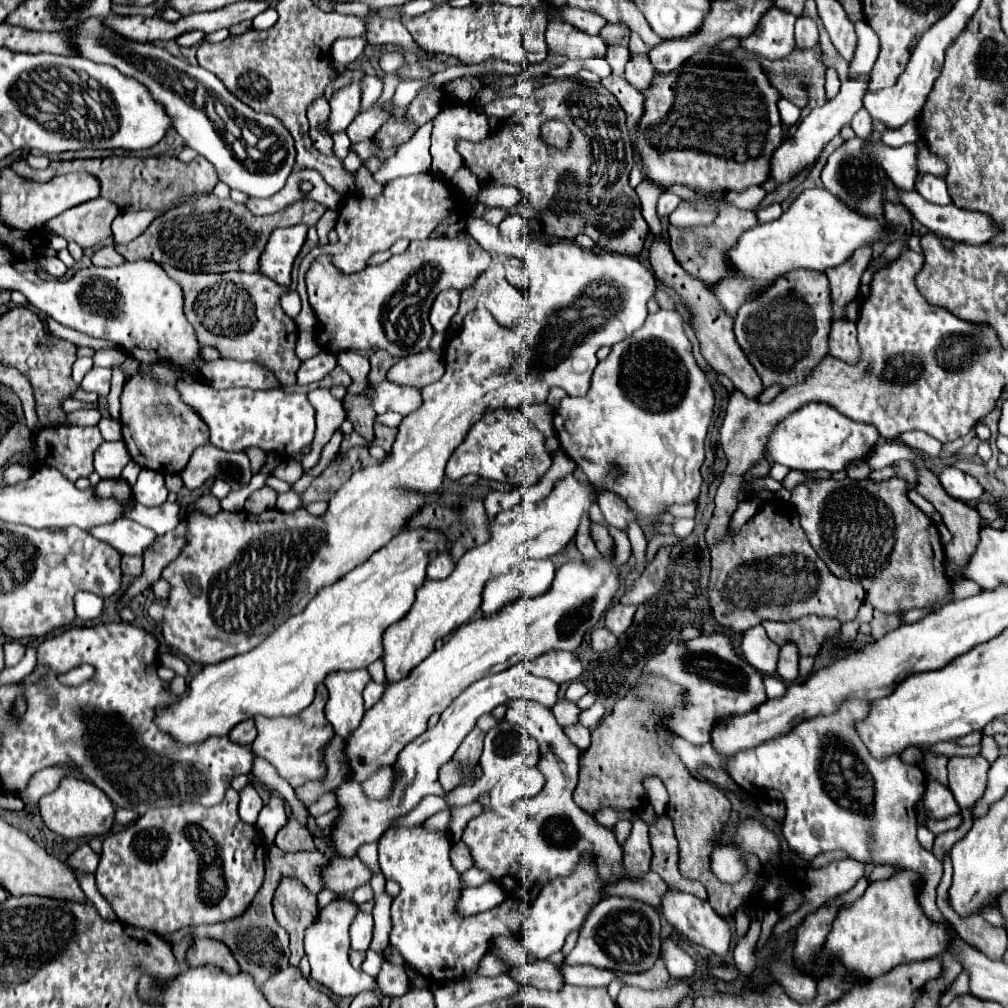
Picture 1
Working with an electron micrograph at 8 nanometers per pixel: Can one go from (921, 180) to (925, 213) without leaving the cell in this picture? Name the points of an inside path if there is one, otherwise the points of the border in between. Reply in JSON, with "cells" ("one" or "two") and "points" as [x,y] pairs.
{"cells":"two","points":[[915,190],[920,195],[922,195],[924,199],[927,199],[930,203],[938,205],[949,205],[951,202]]}

